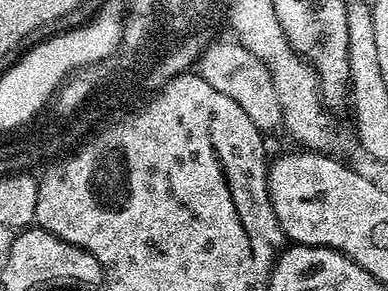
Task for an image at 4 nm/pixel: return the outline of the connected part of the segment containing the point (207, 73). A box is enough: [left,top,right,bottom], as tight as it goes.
[196,41,283,133]

